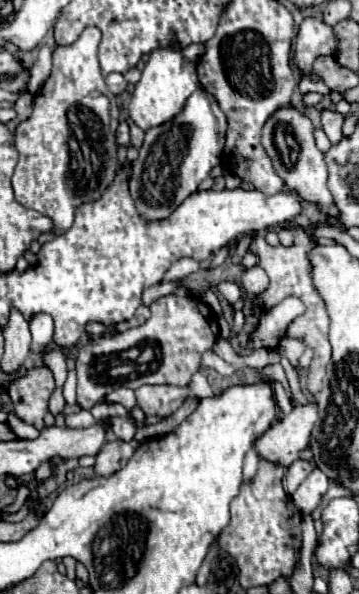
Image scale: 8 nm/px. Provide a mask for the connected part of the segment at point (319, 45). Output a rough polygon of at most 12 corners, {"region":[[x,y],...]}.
{"region":[[305,19],[295,41],[295,65],[311,75],[321,55],[335,55],[333,27]]}

